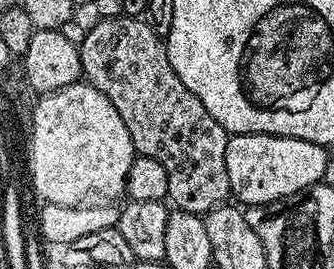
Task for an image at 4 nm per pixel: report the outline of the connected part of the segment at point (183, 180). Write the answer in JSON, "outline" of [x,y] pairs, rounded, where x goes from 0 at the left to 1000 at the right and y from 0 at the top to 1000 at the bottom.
{"outline":[[[296,63],[290,78],[293,86],[281,100],[272,93],[260,108],[251,149],[234,175],[254,301],[299,342],[311,342],[311,357],[323,357],[323,372],[335,372],[335,401],[347,401],[347,416],[359,416],[359,446],[371,446],[371,476],[383,476],[383,506],[395,506],[404,561],[431,580],[455,580],[455,595],[479,595],[479,610],[491,610],[491,639],[503,639],[503,736],[512,755],[521,747],[518,762],[530,777],[614,803],[635,773],[668,762],[692,732],[689,688],[683,684],[683,610],[677,606],[677,520],[683,509],[677,480],[659,461],[647,461],[647,446],[635,446],[632,424],[623,420],[623,401],[611,401],[611,387],[599,387],[599,372],[587,372],[587,357],[575,357],[575,342],[563,342],[563,327],[551,327],[551,297],[539,297],[539,283],[527,283],[527,264],[515,257],[515,238],[503,223],[488,130],[473,126],[449,100],[446,82],[422,63]]]}

